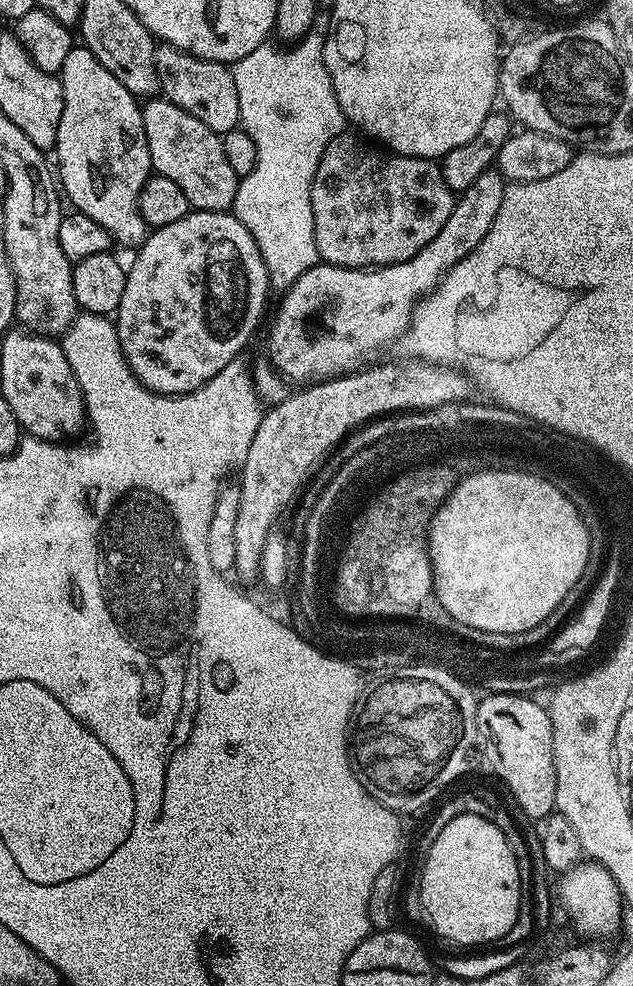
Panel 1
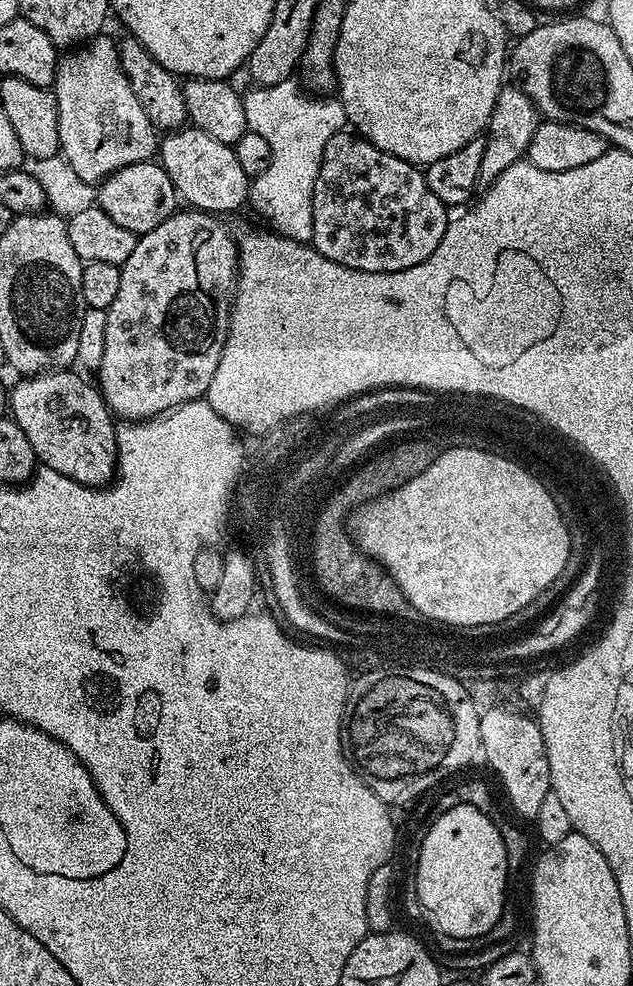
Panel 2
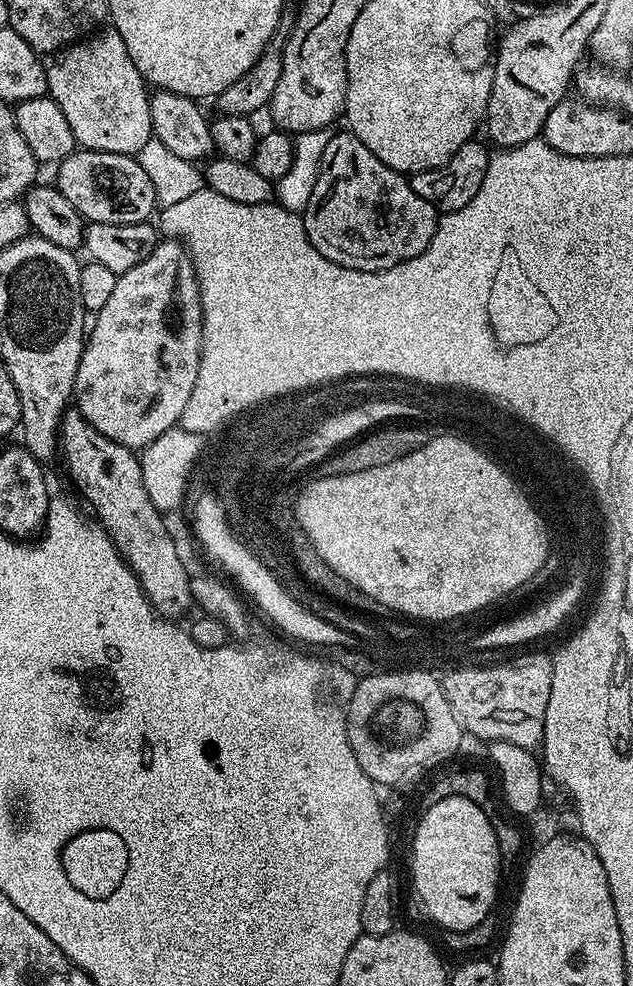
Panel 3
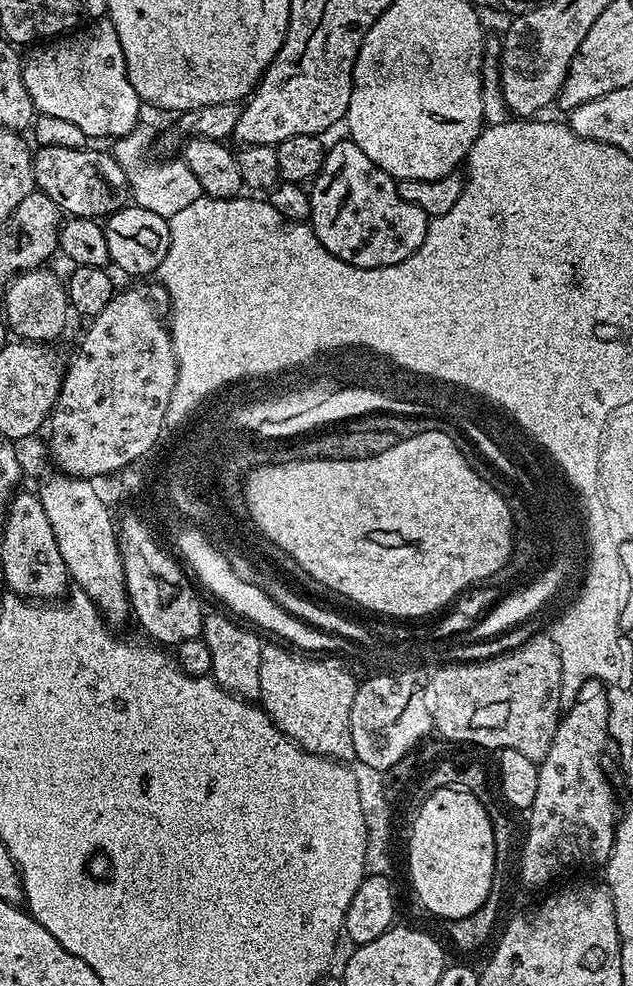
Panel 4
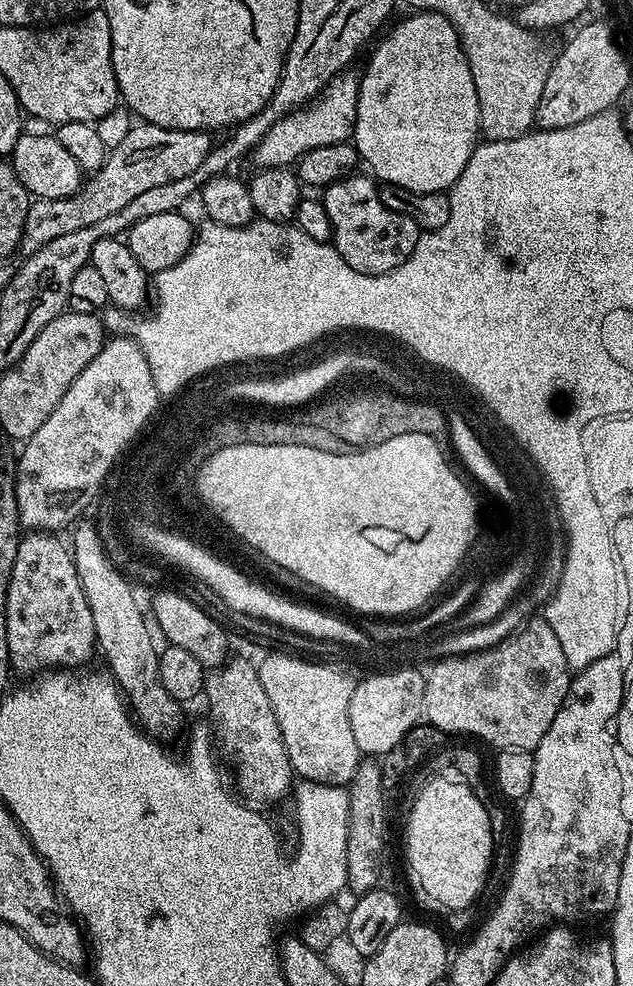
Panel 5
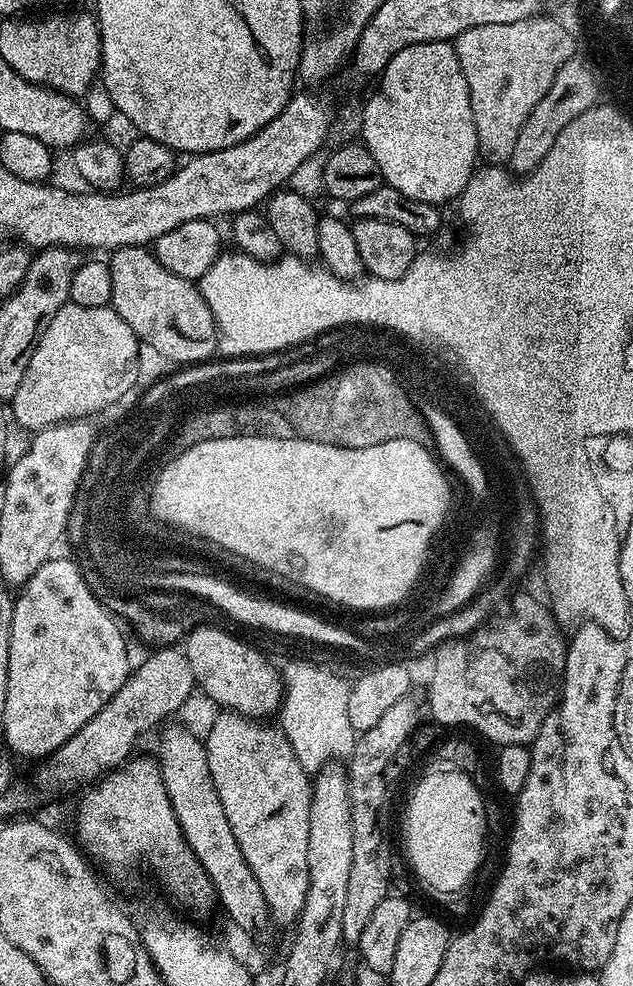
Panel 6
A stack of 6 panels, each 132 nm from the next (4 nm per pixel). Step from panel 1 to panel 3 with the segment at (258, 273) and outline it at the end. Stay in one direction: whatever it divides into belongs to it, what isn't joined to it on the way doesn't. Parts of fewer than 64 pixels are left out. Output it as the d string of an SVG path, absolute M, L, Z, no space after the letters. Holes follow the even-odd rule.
M164 238L157 242L151 254L142 258L142 262L138 262L138 266L117 275L114 291L110 293L106 306L102 306L102 310L95 313L93 320L96 321L93 324L91 321L90 327L87 329L82 358L78 362L76 391L74 393L75 411L83 414L86 422L90 422L90 426L94 426L94 430L98 430L98 434L106 434L106 438L110 438L127 448L143 450L147 444L157 440L163 432L168 432L179 425L182 410L186 410L186 402L190 398L191 391L194 390L194 378L198 378L204 315L200 305L200 287L196 281L196 271L191 258L188 256L187 248L178 240Z

